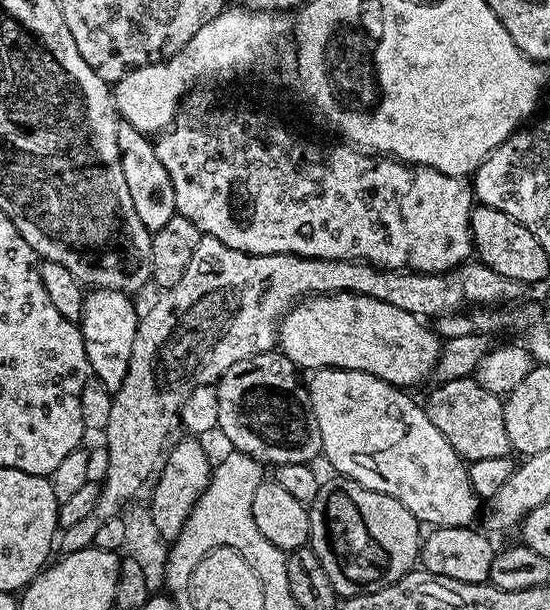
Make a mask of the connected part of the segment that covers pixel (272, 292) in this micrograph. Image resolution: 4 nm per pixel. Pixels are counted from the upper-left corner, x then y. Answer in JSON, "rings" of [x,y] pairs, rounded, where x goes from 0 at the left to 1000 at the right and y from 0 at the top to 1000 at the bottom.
{"rings":[[[364,387],[358,407],[344,423],[344,438],[336,438],[336,451],[329,451],[327,461],[315,464],[315,470],[295,475],[287,482],[291,487],[276,497],[275,508],[253,521],[249,549],[242,556],[242,582],[235,582],[235,608],[227,608],[227,628],[207,639],[205,669],[198,672],[198,693],[191,705],[191,731],[198,743],[196,777],[185,789],[169,838],[162,838],[147,857],[133,857],[133,864],[115,867],[105,875],[105,898],[111,897],[115,907],[131,907],[171,895],[176,869],[196,851],[218,846],[231,825],[258,805],[260,793],[267,787],[269,793],[284,780],[293,751],[307,730],[304,715],[316,707],[318,697],[322,703],[325,675],[336,654],[344,654],[358,634],[391,631],[409,615],[409,608],[424,602],[424,595],[495,577],[504,566],[511,516],[538,493],[582,480],[629,477],[693,490],[693,497],[729,503],[729,510],[744,510],[764,523],[789,523],[800,513],[825,513],[865,497],[920,495],[915,492],[935,474],[940,474],[938,462],[904,451],[904,444],[864,425],[807,448],[749,448],[685,441],[656,428],[593,428],[535,421],[529,415],[467,418],[409,405],[409,398],[393,389]]]}

